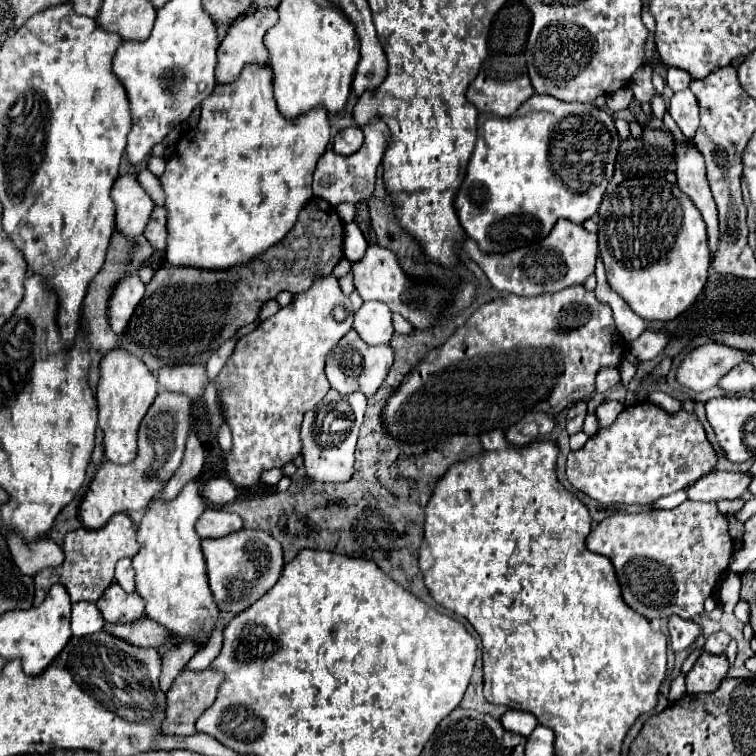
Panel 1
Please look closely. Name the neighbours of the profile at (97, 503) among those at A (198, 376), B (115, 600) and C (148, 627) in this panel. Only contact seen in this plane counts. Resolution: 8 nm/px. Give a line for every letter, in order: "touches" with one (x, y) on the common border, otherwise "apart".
A: touches (178, 392)
B: apart
C: apart

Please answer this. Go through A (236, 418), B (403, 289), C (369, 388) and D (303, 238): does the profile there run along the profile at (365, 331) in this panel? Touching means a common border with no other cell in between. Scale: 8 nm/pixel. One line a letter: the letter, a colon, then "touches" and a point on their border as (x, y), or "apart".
A: touches (353, 319)
B: touches (380, 301)
C: touches (365, 341)
D: apart

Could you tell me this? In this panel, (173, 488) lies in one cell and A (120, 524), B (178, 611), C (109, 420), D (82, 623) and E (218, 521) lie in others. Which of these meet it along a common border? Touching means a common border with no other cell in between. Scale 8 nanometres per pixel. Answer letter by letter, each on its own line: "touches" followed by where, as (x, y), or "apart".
A: apart
B: touches (178, 494)
C: apart
D: apart
E: apart

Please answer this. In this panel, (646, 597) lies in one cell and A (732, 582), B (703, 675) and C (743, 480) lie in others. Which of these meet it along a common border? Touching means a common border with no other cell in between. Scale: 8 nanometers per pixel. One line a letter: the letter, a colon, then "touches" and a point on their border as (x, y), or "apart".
A: touches (718, 581)
B: apart
C: touches (701, 500)

